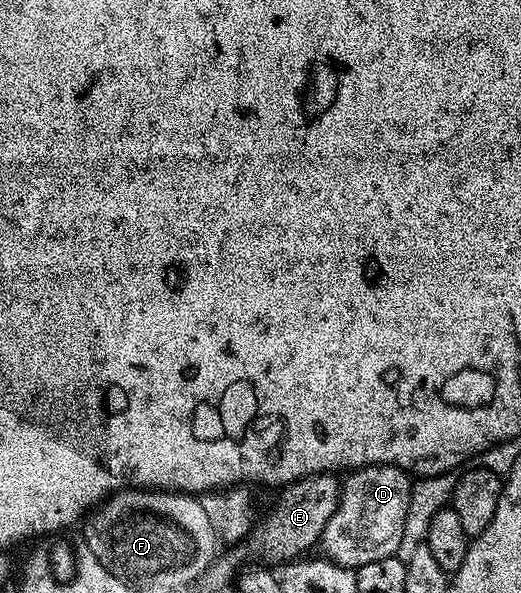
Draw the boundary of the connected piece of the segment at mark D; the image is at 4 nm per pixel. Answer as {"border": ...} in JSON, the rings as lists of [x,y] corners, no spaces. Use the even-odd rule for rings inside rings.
{"border":[[[363,466],[346,478],[349,479],[344,479],[335,516],[327,520],[327,528],[321,533],[319,546],[325,549],[324,557],[350,568],[394,557],[407,521],[414,479],[408,470],[397,466]]]}

